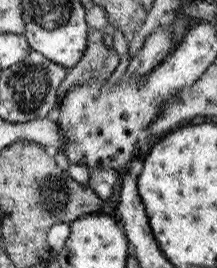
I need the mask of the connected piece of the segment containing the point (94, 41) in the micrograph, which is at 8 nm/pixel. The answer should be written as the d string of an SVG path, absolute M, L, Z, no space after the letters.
M89 29L81 59L75 65L66 68L67 73L57 88L57 104L68 89L83 85L91 76L107 79L117 66L118 59L115 50L108 49L103 42L103 34L99 30Z

